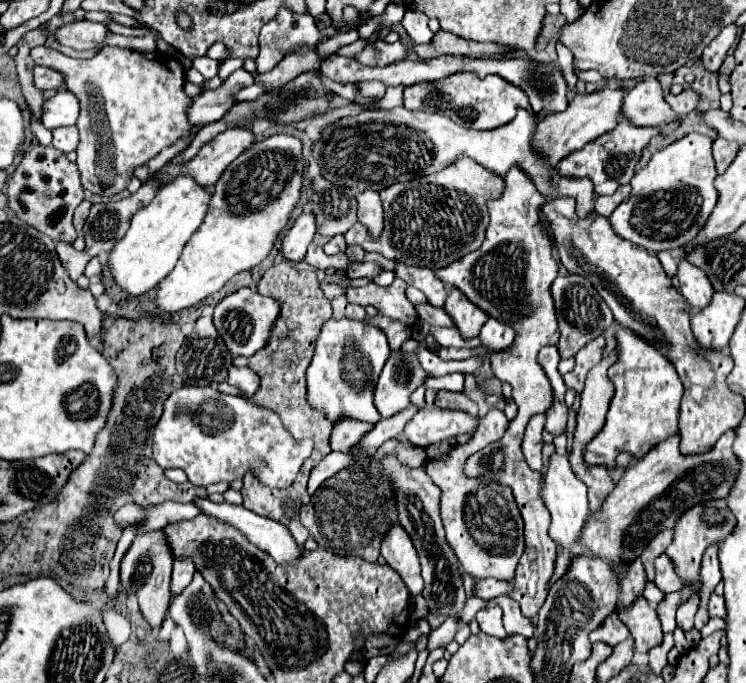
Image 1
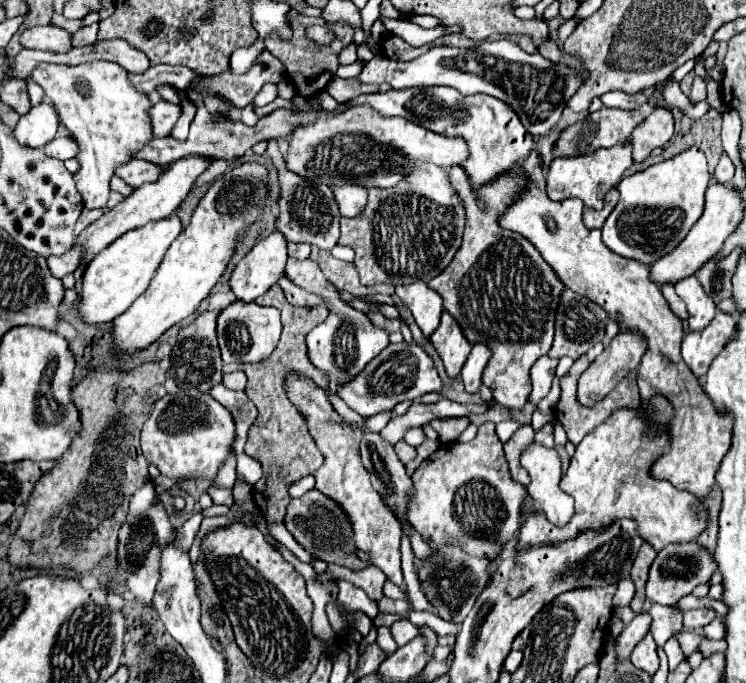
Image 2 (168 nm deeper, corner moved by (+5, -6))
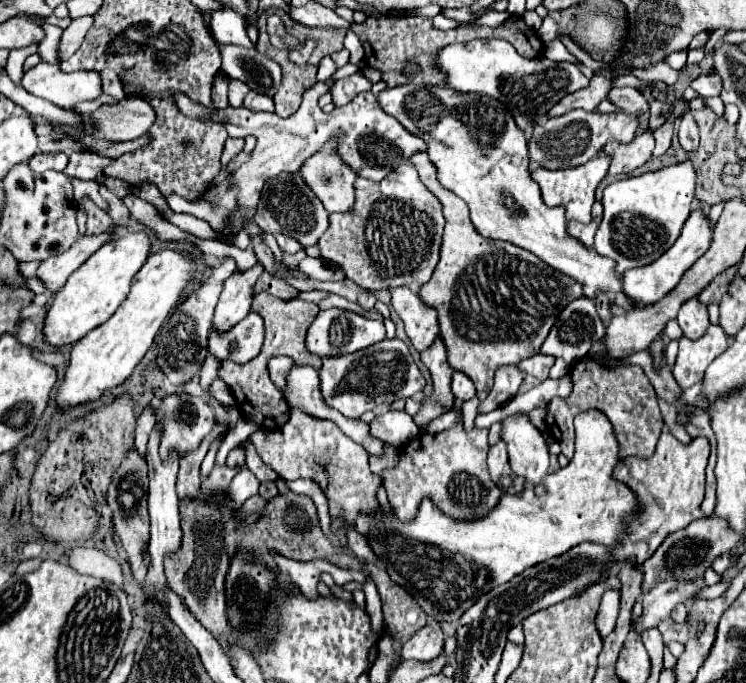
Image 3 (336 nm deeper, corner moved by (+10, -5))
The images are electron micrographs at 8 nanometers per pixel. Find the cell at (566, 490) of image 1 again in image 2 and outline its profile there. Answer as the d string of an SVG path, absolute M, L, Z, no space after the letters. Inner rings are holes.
M533 442L521 454L521 464L531 476L527 494L535 500L537 508L543 510L547 520L557 528L567 524L575 512L575 502L559 486L561 462L557 452Z

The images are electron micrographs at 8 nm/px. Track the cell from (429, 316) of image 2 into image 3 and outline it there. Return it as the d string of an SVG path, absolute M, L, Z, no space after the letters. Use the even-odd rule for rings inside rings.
M410 287L392 289L392 307L404 323L404 331L416 351L424 351L438 337L438 319L436 311L424 307L420 297Z

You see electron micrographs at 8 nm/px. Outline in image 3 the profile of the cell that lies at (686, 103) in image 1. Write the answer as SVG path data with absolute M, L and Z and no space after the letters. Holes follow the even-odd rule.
M646 131L646 133L638 135L628 145L606 143L606 147L602 151L612 159L612 163L608 167L608 173L610 175L620 175L620 173L630 173L630 171L642 167L652 157L652 149L654 149L652 131Z

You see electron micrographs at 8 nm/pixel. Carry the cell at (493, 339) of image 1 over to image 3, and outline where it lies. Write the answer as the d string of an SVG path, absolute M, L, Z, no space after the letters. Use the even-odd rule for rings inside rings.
M456 371L454 377L452 377L452 393L454 393L456 399L468 401L468 399L472 399L476 395L476 387L464 373Z

